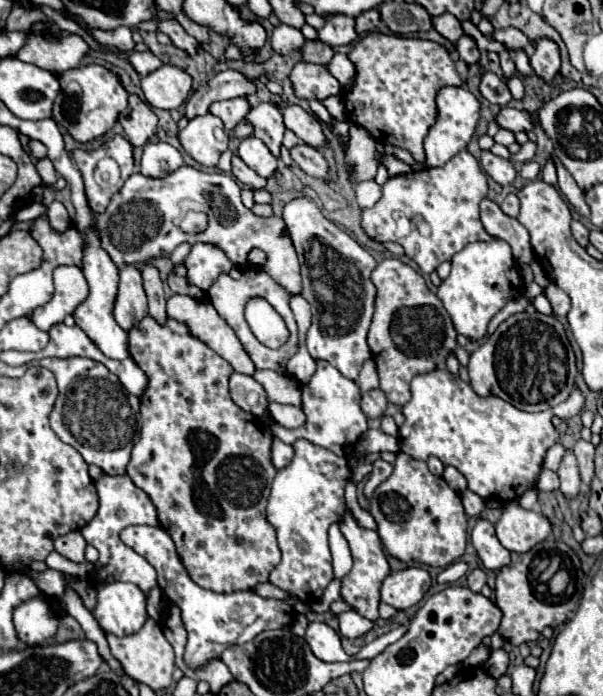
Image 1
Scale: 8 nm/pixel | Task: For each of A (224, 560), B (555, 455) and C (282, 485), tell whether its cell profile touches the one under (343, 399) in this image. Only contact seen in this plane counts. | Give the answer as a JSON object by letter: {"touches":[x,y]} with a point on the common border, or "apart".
{"A":{"touches":[271,430]},"B":"apart","C":{"touches":[322,447]}}

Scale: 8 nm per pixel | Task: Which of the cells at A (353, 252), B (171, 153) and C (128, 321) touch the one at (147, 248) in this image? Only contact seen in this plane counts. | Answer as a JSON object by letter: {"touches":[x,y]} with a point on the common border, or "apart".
{"A":{"touches":[295,252]},"B":{"touches":[159,177]},"C":{"touches":[128,264]}}

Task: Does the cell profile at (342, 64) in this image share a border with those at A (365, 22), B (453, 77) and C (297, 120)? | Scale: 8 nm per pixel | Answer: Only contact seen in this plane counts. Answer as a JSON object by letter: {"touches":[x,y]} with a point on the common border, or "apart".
{"A":"apart","B":{"touches":[354,73]},"C":"apart"}

